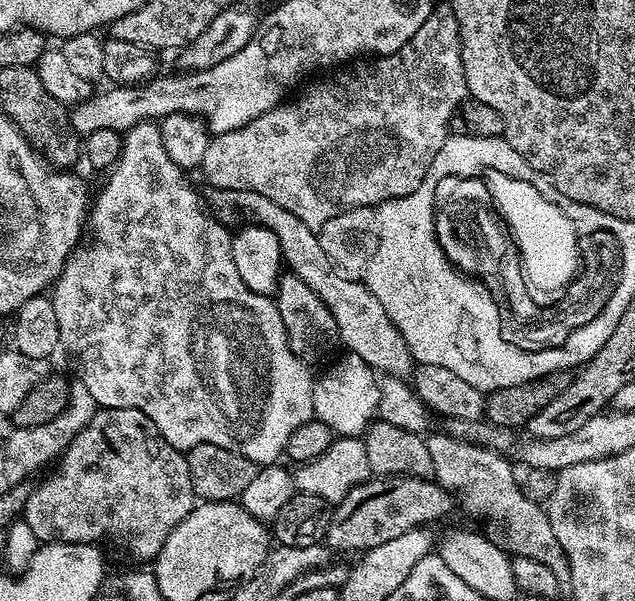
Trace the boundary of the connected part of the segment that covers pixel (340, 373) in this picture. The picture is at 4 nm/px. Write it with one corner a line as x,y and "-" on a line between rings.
345,354
342,360
337,360
322,376
318,375
313,381
313,414
316,419
323,421
337,436
361,436
374,423
379,406
379,385
378,373
363,358
352,354

